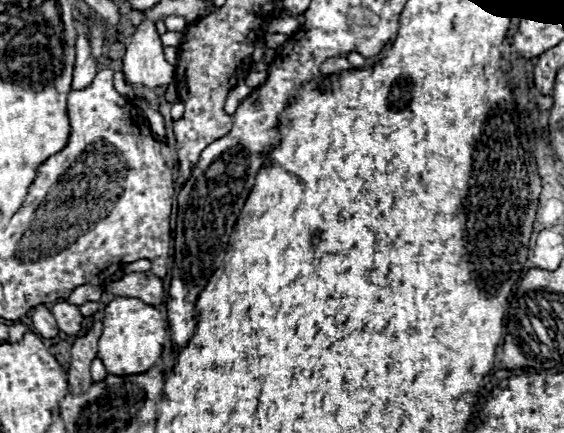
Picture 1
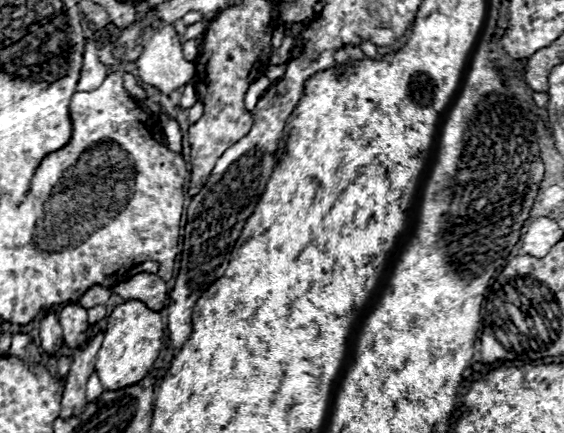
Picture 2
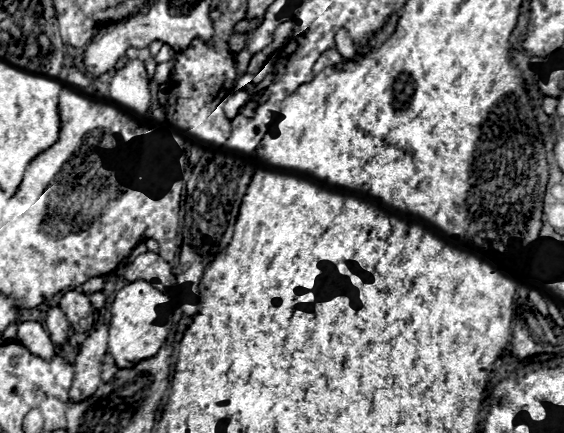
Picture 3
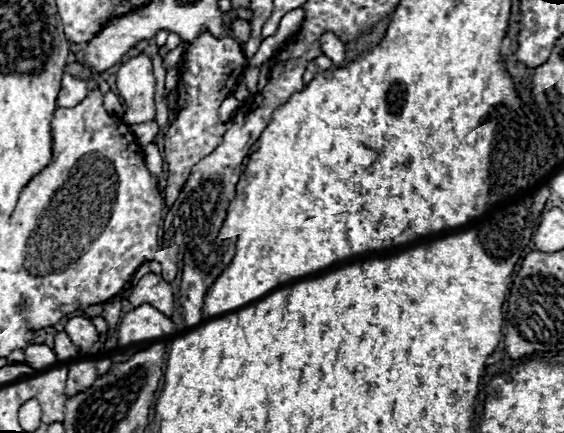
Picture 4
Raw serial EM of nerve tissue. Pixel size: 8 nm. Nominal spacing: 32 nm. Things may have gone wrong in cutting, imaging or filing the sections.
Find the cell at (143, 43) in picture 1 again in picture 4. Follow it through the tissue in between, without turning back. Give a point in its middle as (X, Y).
(136, 81)

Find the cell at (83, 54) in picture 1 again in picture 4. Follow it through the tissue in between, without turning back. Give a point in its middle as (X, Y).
(73, 91)

